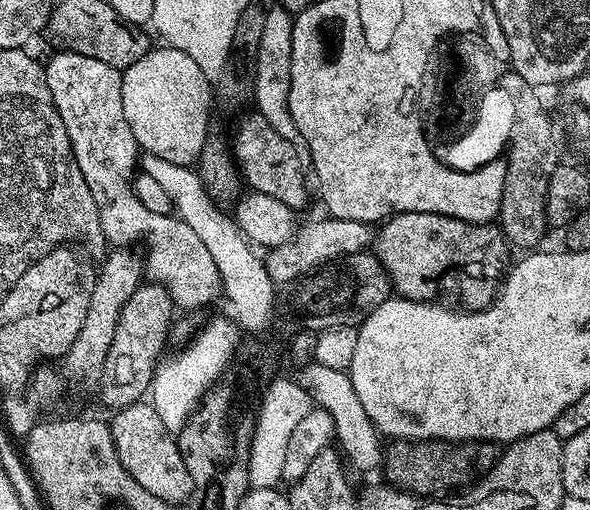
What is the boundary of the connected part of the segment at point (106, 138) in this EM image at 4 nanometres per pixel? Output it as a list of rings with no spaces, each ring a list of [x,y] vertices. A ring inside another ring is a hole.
[[[69,52],[55,53],[51,62],[45,63],[48,88],[52,92],[52,100],[60,112],[60,120],[64,120],[64,128],[68,132],[68,140],[72,144],[72,152],[80,172],[84,172],[84,180],[92,192],[92,200],[96,200],[96,208],[100,216],[100,228],[107,243],[114,248],[130,248],[133,242],[146,242],[150,251],[144,254],[144,274],[151,283],[165,288],[175,307],[194,310],[204,306],[220,294],[220,283],[217,265],[212,260],[208,248],[192,232],[181,218],[170,214],[148,212],[144,204],[136,196],[133,181],[140,166],[140,149],[136,137],[132,134],[128,121],[125,120],[123,101],[121,100],[122,71],[104,64],[100,60],[92,60],[88,56]]]

